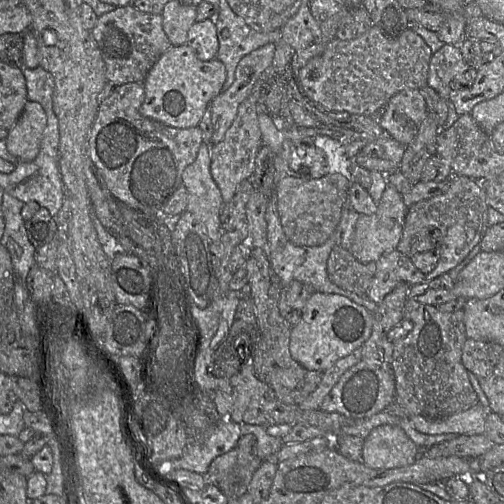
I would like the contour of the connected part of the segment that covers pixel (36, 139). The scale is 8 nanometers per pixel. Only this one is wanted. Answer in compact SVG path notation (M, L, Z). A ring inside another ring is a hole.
M28 101L14 127L5 139L8 152L21 162L32 162L38 156L47 117L43 107Z

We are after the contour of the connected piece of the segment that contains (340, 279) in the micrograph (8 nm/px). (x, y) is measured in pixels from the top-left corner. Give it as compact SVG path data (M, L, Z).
M336 245L327 260L329 279L338 287L367 297L366 291L376 272L376 262L362 263L349 250Z

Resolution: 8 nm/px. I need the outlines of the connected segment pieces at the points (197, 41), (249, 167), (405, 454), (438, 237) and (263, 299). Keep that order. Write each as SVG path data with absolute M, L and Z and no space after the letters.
M214 19L193 24L188 31L186 45L194 51L200 61L215 59L219 42Z
M254 85L254 91L240 104L237 115L223 139L217 144L210 145L210 171L224 204L231 201L238 185L242 181L250 180L254 173L256 157L262 145L258 114L259 90L255 90Z
M396 425L373 428L364 438L362 462L374 469L390 469L410 465L419 456L419 447Z
M452 174L448 189L441 195L419 201L409 207L405 216L400 241L396 249L411 258L416 253L439 249L447 230L456 224L473 227L483 235L489 227L486 193L480 182L462 175Z
M248 248L246 266L249 297L254 303L259 326L259 342L254 354L255 375L274 390L279 401L299 405L317 388L322 378L322 372L304 368L290 354L289 342L293 326L280 314L278 306L285 286L272 271L266 248Z

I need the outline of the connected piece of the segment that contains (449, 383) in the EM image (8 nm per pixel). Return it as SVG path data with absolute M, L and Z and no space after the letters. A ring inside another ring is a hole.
M407 298L403 317L409 319L413 326L406 336L392 342L391 369L395 378L395 402L408 416L420 414L429 418L443 418L479 402L462 363L462 348L468 338L464 309L444 312L436 305Z

